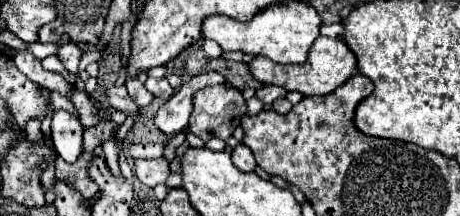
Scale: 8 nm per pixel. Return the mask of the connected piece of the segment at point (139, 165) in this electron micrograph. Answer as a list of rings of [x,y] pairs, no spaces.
[[[165,157],[149,159],[149,161],[135,159],[135,175],[147,187],[155,187],[155,185],[167,181],[167,177],[171,175],[171,167],[169,167],[169,161]]]

